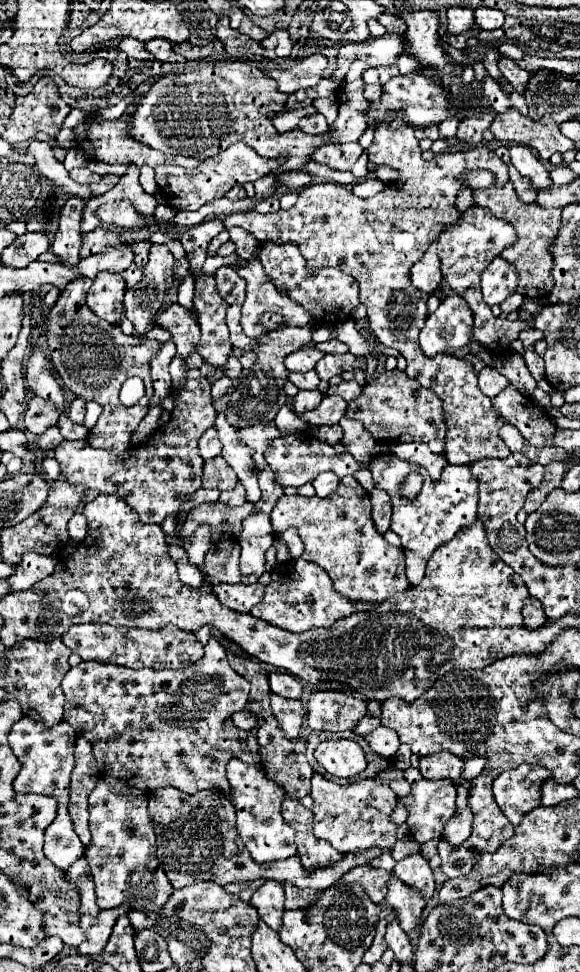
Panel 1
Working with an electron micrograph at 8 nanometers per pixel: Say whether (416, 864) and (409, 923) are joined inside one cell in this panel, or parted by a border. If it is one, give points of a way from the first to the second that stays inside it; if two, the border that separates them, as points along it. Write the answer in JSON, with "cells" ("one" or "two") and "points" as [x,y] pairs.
{"cells":"two","points":[[393,874],[396,876],[396,879],[399,879],[405,886],[413,887],[413,890],[418,890],[420,892],[420,895],[427,901]]}

